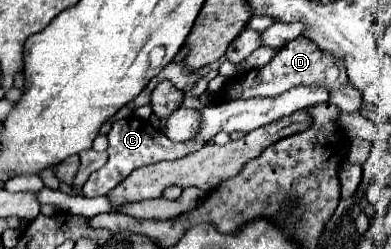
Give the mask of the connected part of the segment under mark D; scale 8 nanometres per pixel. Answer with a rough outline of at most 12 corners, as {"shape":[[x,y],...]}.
{"shape":[[298,36],[262,68],[228,78],[220,100],[276,98],[318,86],[342,112],[362,94]]}

